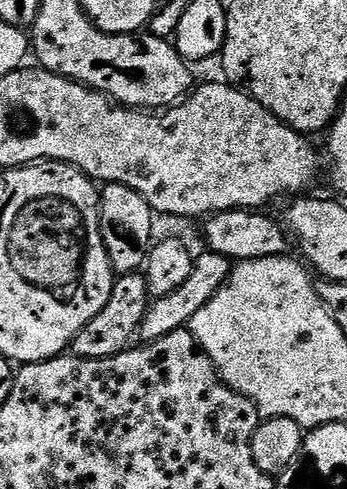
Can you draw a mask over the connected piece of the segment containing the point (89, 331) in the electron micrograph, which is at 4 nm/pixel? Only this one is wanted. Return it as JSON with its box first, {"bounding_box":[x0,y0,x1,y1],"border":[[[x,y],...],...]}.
{"bounding_box":[70,272,153,360],"border":[[[128,272],[120,275],[109,294],[109,302],[105,302],[101,314],[97,314],[97,318],[88,322],[79,331],[75,341],[71,343],[70,355],[80,356],[86,360],[100,360],[126,352],[136,343],[143,327],[143,319],[152,303],[153,297],[147,285],[146,275],[139,272]]]}

